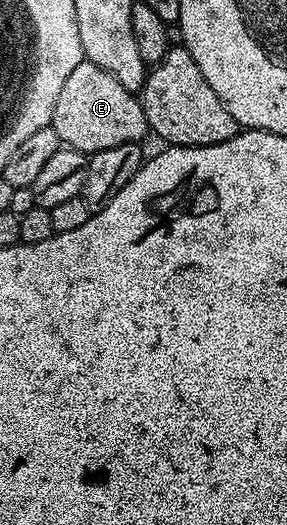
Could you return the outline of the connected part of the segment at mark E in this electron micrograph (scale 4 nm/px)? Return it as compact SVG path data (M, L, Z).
M87 61L80 63L54 105L52 128L58 133L61 144L83 151L91 157L102 149L114 149L123 143L140 143L150 128L144 116L144 104L133 92L122 89L106 69Z

